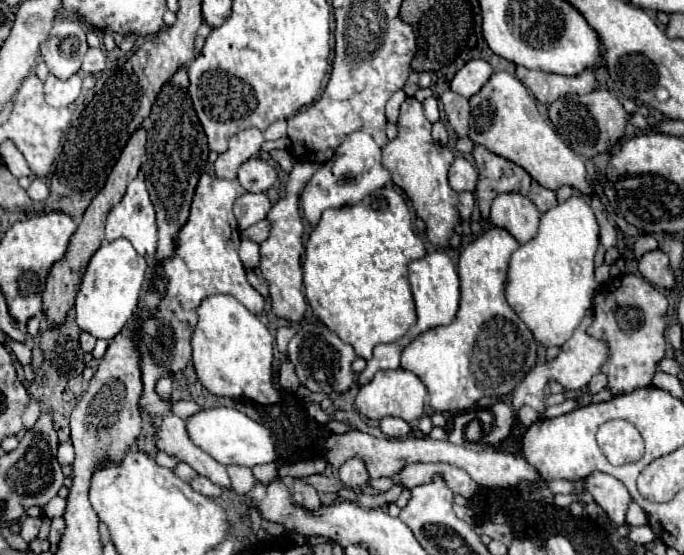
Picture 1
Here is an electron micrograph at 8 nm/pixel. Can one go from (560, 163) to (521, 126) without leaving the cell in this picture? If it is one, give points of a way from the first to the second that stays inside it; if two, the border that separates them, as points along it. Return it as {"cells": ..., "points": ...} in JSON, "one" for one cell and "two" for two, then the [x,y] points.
{"cells":"one","points":[[538,147]]}

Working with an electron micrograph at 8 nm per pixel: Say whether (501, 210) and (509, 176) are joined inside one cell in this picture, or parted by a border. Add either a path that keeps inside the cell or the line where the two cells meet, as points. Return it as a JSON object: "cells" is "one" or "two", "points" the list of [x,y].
{"cells":"two","points":[[489,219],[493,200],[499,194],[504,193],[524,194],[537,205],[537,208],[542,213]]}

